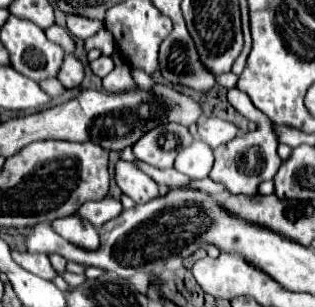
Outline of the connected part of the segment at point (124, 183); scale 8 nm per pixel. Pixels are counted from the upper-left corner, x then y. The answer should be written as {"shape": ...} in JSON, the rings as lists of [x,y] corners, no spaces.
{"shape":[[[119,160],[115,166],[115,180],[119,188],[133,198],[137,204],[143,204],[151,198],[159,196],[159,186],[155,180],[151,180],[147,174],[143,174],[139,168],[135,168],[131,162]]]}

